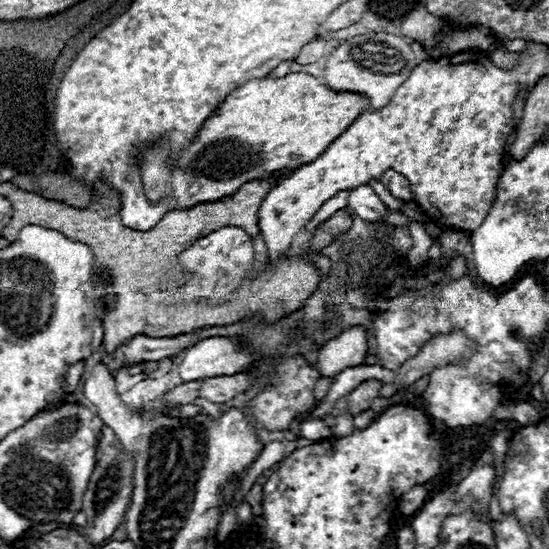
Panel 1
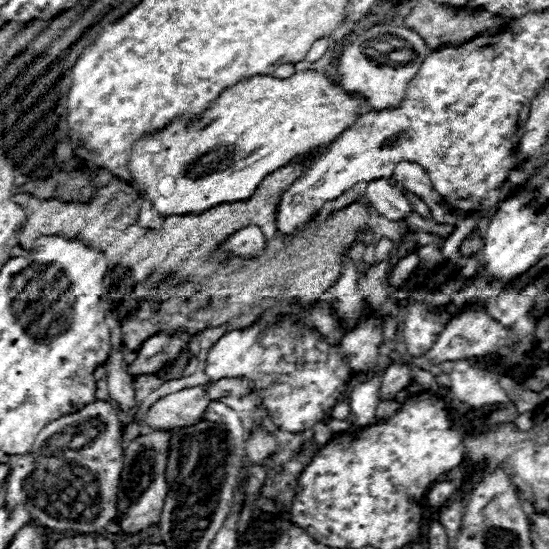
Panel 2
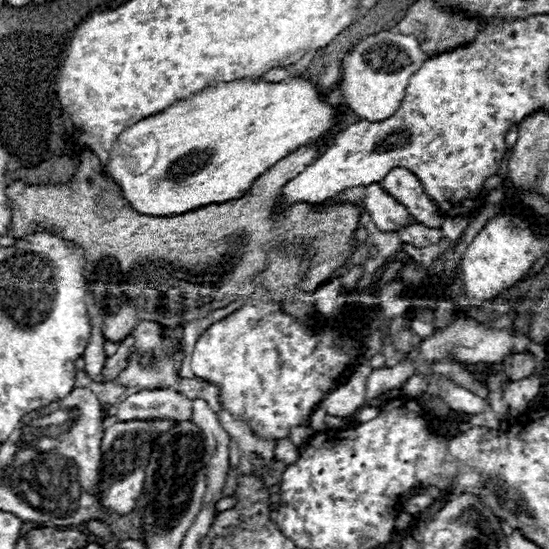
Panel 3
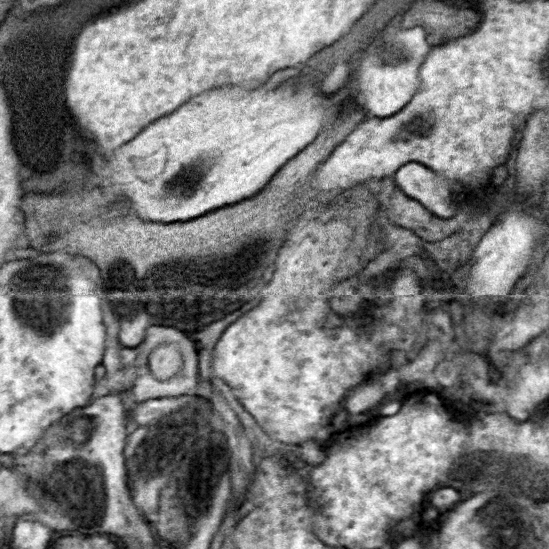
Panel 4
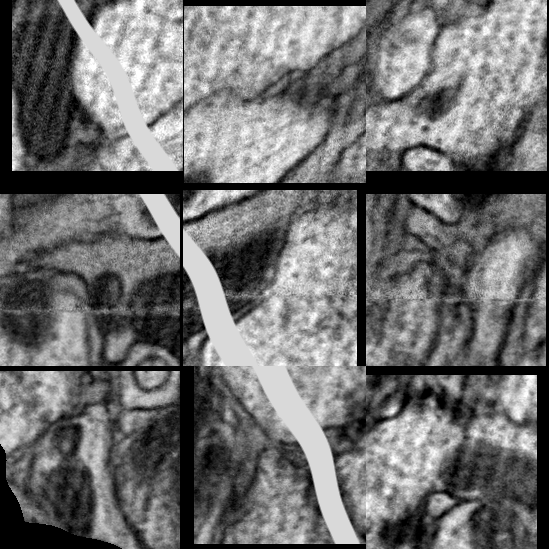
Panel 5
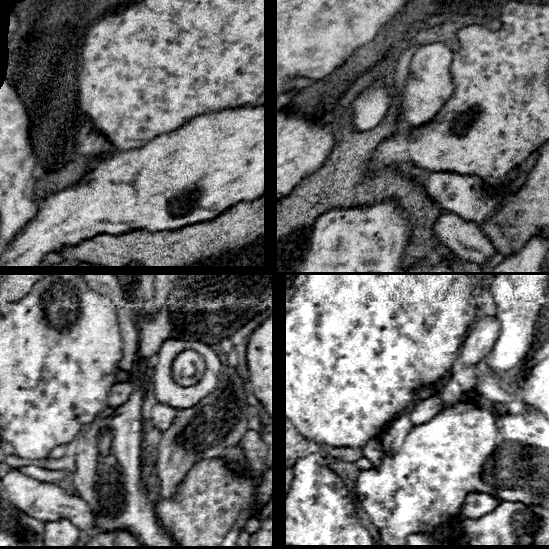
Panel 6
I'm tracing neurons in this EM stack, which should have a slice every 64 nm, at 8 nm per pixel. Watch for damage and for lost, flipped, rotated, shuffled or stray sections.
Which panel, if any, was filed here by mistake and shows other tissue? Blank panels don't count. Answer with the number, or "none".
none

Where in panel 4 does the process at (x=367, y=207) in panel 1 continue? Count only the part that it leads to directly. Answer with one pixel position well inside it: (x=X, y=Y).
(x=409, y=214)

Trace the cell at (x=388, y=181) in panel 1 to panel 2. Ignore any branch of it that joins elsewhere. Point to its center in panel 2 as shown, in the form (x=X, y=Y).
(x=414, y=179)

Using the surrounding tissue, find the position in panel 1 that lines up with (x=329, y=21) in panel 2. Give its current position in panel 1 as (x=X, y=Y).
(x=324, y=27)

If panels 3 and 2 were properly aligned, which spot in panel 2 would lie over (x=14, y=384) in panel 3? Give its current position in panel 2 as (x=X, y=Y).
(x=35, y=395)

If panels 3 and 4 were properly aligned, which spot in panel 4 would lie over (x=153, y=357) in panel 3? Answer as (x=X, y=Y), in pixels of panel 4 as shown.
(x=172, y=362)

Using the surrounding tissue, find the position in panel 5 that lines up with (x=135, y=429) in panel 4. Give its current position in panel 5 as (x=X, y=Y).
(x=122, y=439)

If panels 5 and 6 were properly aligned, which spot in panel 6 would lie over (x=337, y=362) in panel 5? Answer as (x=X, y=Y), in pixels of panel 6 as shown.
(x=370, y=369)

